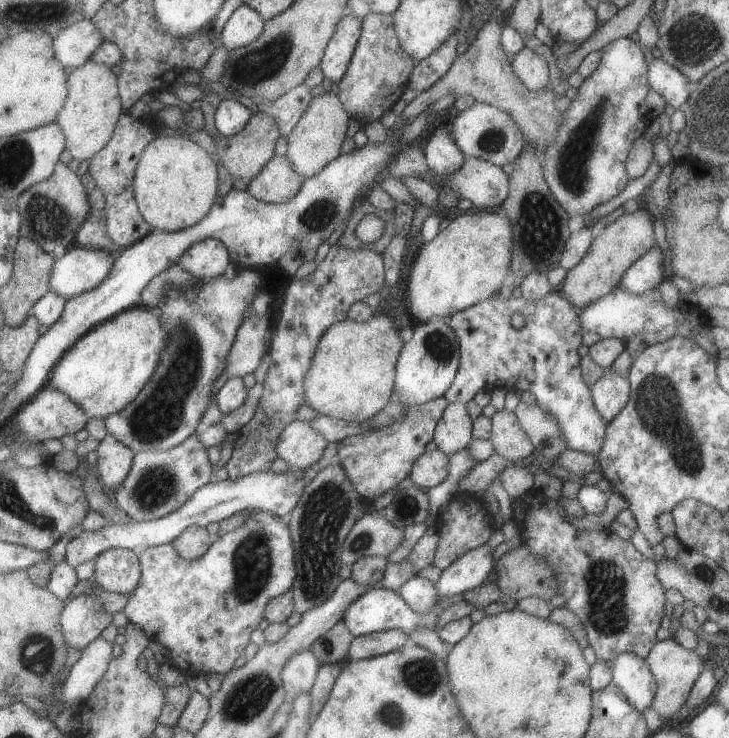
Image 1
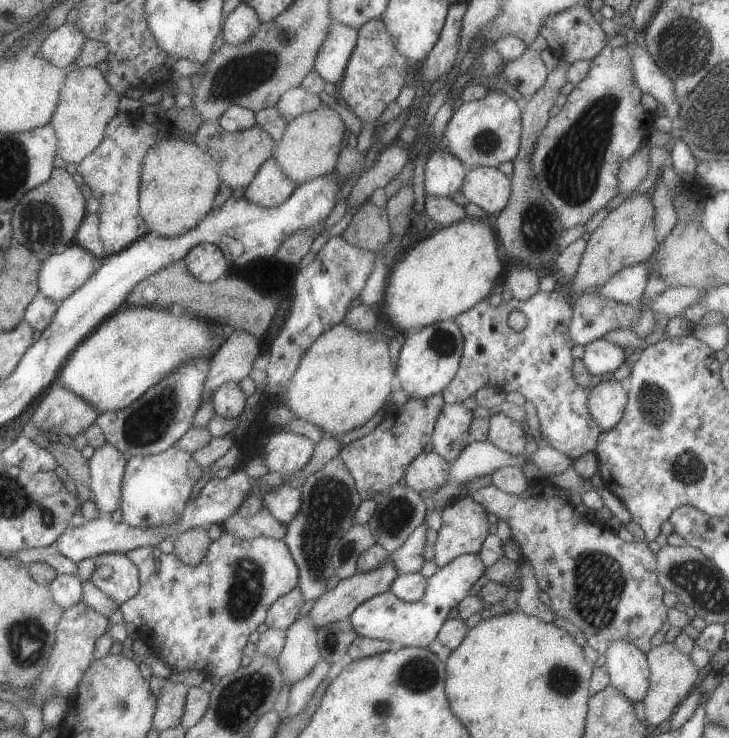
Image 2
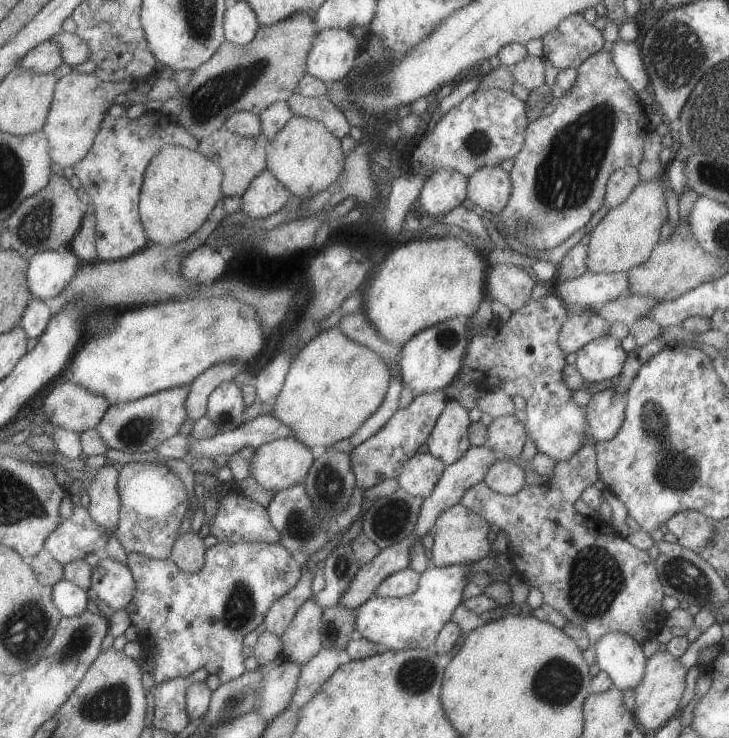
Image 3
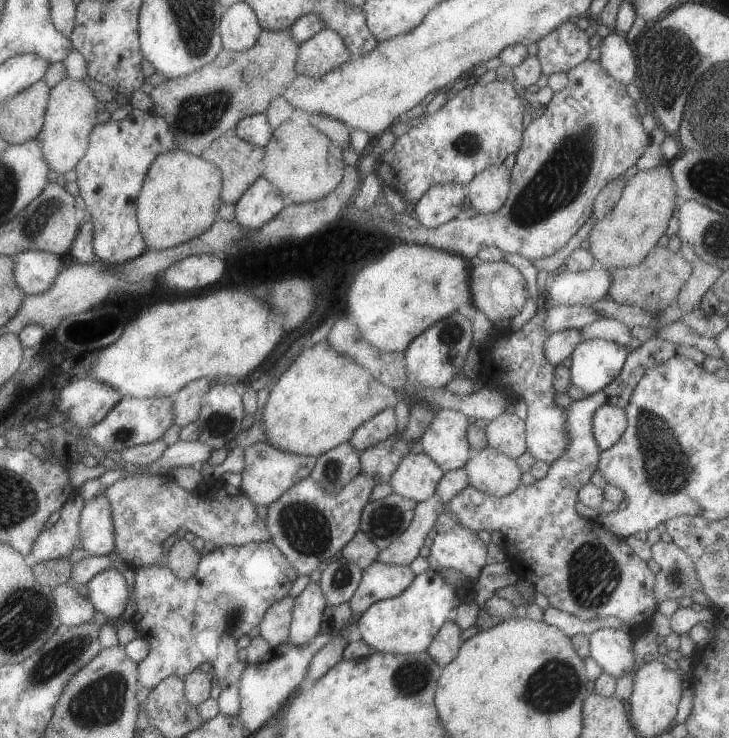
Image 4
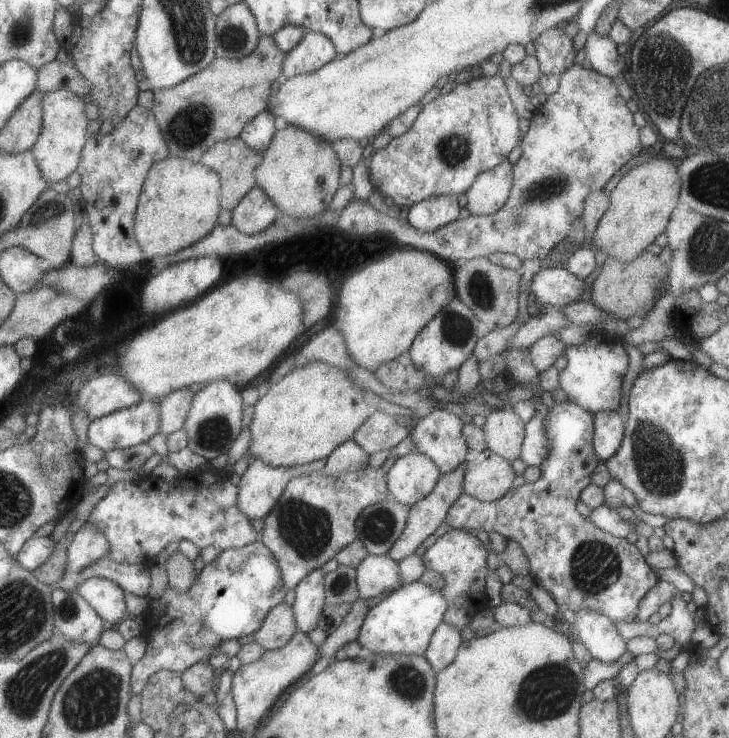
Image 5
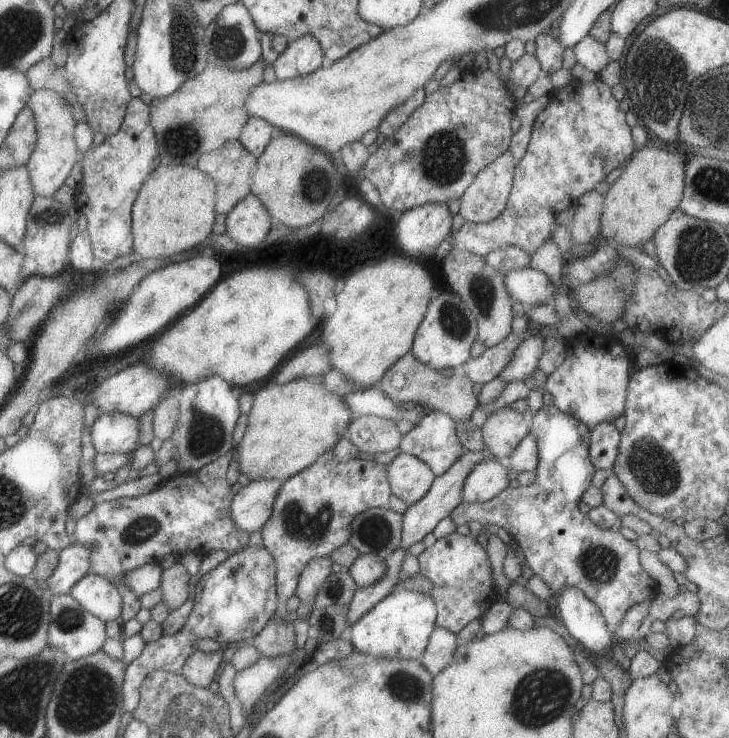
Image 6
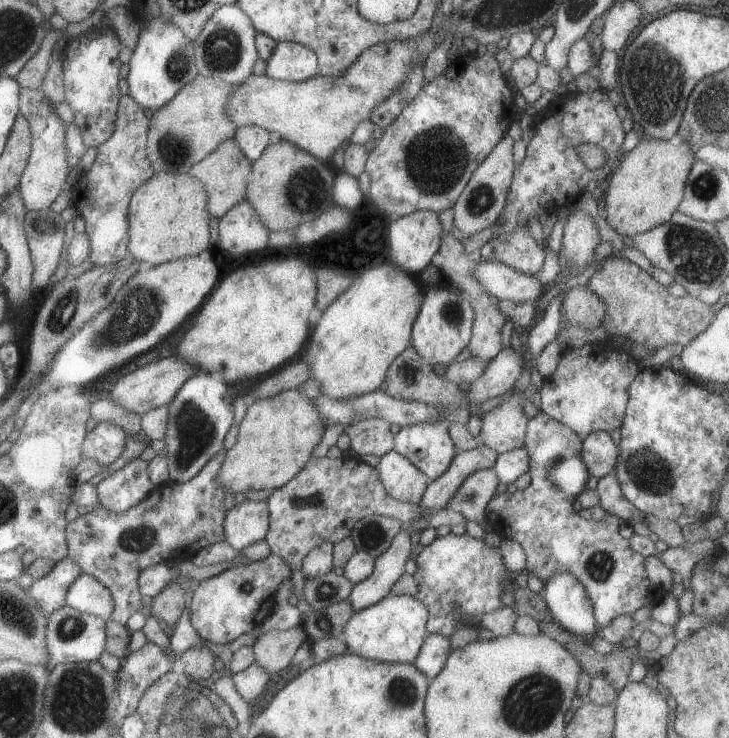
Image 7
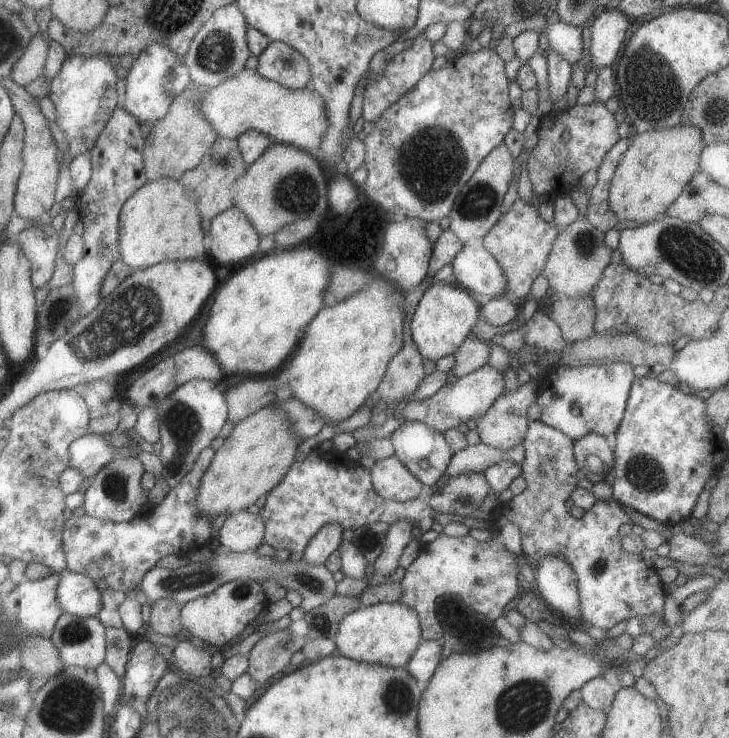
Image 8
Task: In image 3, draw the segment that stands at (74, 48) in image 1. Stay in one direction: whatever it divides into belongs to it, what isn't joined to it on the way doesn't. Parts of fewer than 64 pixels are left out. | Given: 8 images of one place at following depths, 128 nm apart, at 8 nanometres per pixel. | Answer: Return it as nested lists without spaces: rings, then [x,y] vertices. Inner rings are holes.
[[[50,39],[34,46],[19,60],[18,66],[23,70],[31,70],[35,74],[52,73],[63,60],[59,46],[53,44]]]

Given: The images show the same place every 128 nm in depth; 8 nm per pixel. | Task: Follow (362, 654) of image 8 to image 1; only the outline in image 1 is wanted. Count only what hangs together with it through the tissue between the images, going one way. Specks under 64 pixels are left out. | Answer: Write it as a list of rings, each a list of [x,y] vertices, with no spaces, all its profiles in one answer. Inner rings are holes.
[[[486,544],[476,547],[463,554],[460,558],[457,558],[450,566],[441,571],[439,580],[434,584],[437,600],[434,606],[437,609],[432,607],[426,612],[413,611],[395,591],[384,589],[383,587],[379,589],[371,587],[347,608],[347,611],[343,614],[342,622],[353,637],[366,636],[389,630],[400,631],[409,636],[410,632],[420,627],[433,631],[436,628],[438,614],[441,612],[438,601],[450,597],[455,599],[457,596],[461,596],[467,592],[467,590],[484,584],[493,566],[492,553],[493,549],[489,549]]]

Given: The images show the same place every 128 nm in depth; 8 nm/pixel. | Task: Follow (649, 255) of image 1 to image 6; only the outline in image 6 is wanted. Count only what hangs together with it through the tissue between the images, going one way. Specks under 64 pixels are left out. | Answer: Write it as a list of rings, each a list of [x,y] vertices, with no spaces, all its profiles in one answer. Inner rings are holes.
[[[525,267],[504,274],[505,290],[511,299],[531,306],[552,302],[555,287],[542,272]]]

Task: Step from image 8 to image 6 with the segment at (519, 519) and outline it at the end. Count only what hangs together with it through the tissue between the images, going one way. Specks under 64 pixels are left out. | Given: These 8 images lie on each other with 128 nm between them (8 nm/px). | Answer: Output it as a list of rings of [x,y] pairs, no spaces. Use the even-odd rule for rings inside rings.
[[[542,405],[528,419],[528,432],[535,438],[537,444],[535,480],[527,486],[507,487],[485,502],[469,504],[461,501],[448,516],[456,526],[475,521],[484,527],[505,529],[517,542],[518,550],[522,552],[532,574],[539,576],[552,594],[558,593],[563,586],[577,588],[579,592],[583,592],[585,598],[599,608],[607,628],[613,632],[621,624],[627,608],[645,602],[647,598],[655,597],[658,584],[641,568],[639,549],[634,541],[626,540],[619,531],[613,532],[595,526],[587,515],[577,509],[577,502],[591,484],[591,477],[596,470],[589,458],[590,429],[577,418],[573,418],[569,412],[565,414],[553,405]]]

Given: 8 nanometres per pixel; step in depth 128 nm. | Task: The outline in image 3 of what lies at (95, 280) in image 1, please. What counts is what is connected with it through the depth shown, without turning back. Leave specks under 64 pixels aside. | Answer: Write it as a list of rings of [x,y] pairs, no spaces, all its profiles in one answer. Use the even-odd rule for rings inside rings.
[[[69,246],[32,254],[26,260],[25,278],[29,292],[34,298],[48,303],[60,296],[75,272],[85,265]]]

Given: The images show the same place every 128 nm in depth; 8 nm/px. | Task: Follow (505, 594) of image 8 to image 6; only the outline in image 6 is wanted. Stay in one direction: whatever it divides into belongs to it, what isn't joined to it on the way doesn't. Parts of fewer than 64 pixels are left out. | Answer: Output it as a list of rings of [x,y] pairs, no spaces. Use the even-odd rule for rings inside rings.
[[[453,531],[437,539],[433,545],[425,547],[416,558],[419,573],[431,580],[429,598],[435,602],[437,610],[435,627],[458,633],[471,620],[480,618],[497,598],[487,553],[473,536]]]

